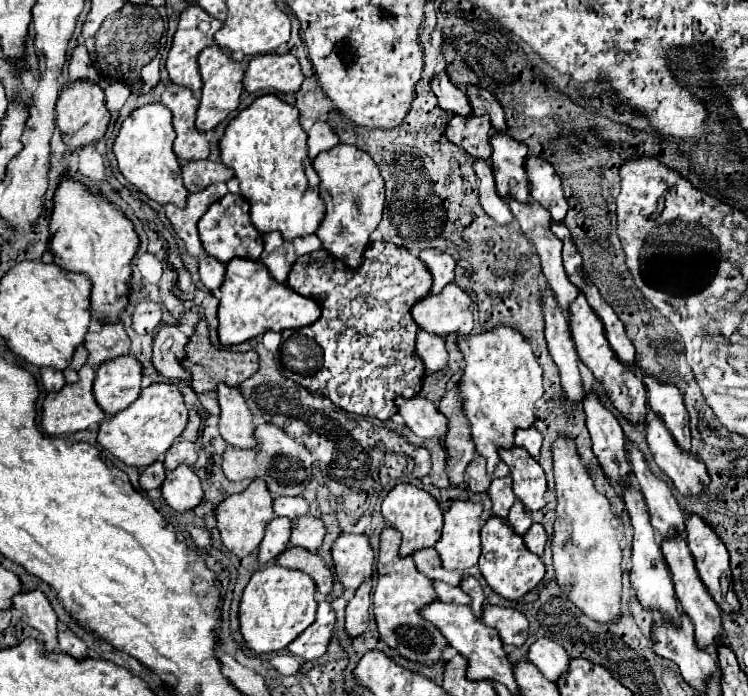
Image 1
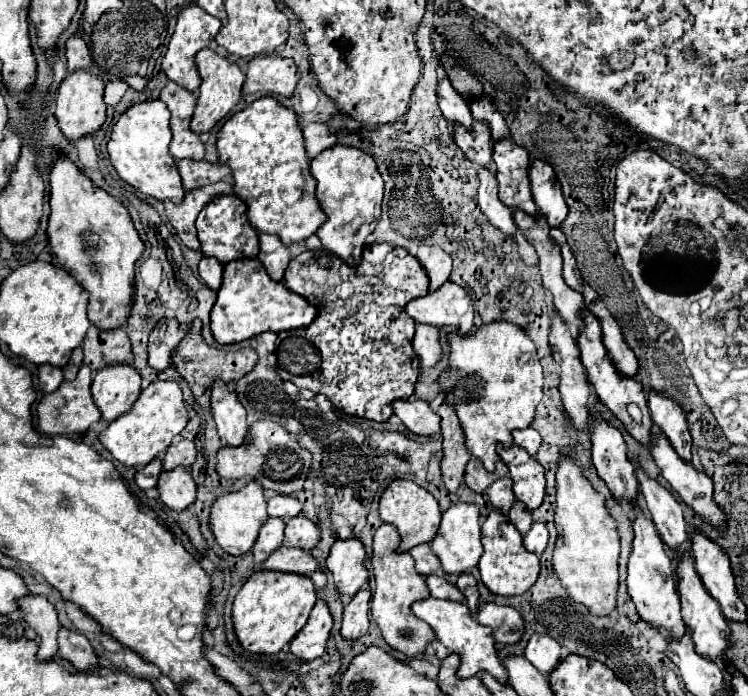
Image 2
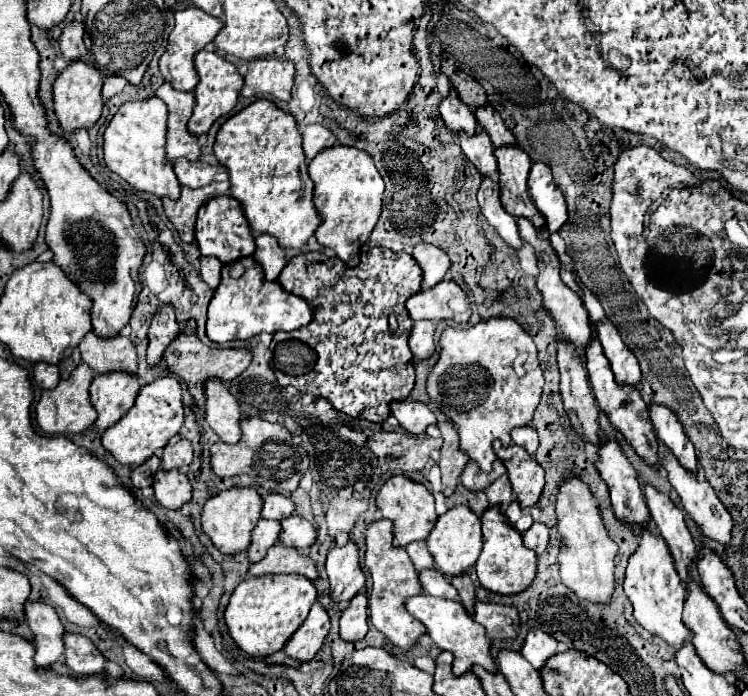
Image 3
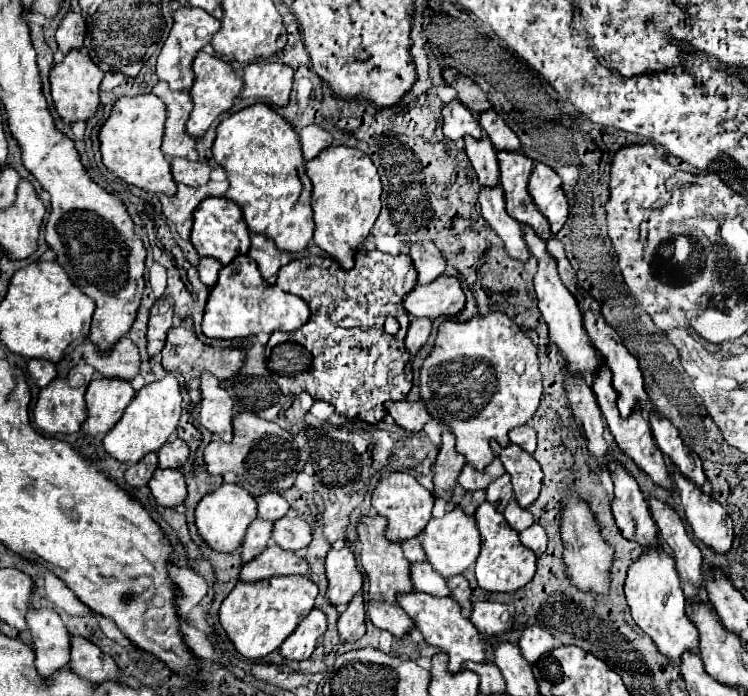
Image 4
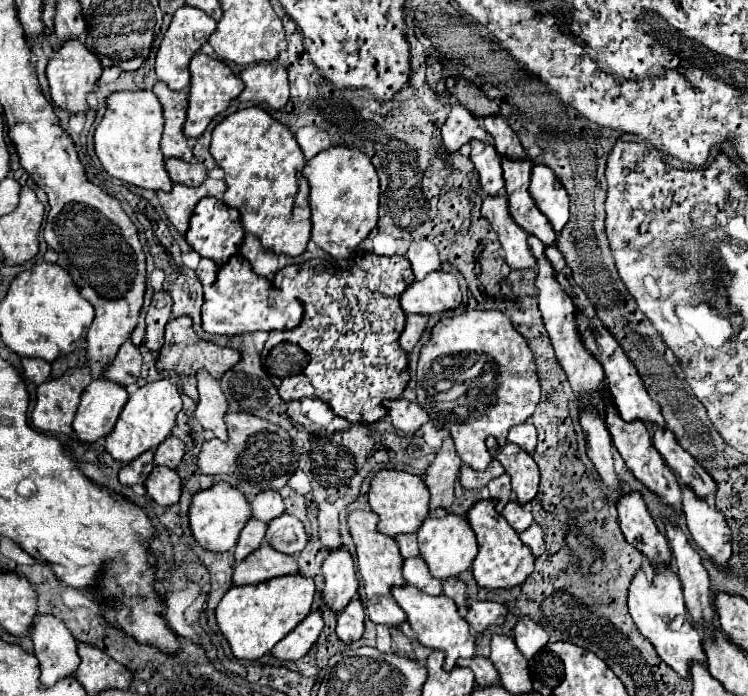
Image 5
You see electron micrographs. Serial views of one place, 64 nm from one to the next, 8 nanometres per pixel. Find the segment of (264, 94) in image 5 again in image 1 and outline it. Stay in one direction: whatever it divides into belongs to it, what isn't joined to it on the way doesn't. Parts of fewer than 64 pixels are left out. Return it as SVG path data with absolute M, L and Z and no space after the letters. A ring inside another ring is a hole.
M264 54L254 56L248 64L244 76L244 88L248 92L256 90L280 90L296 92L304 82L298 58L292 54Z

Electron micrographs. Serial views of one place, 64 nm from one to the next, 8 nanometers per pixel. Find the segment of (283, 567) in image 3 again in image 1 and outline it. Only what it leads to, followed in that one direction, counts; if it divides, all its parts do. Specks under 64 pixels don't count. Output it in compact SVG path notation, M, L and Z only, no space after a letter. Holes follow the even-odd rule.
M288 548L284 554L280 554L276 558L276 564L310 574L316 582L318 592L324 596L328 596L332 592L332 584L334 584L332 570L328 568L328 564L318 554L304 550L304 548Z

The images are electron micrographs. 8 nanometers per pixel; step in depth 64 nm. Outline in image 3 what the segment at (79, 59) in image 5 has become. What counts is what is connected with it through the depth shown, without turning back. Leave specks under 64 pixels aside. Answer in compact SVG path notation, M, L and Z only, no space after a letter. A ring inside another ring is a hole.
M80 60L68 64L68 68L60 72L60 76L54 82L54 112L64 132L76 132L80 128L88 130L100 120L102 108L104 108L104 102L100 96L102 82L104 82L104 76L96 68Z

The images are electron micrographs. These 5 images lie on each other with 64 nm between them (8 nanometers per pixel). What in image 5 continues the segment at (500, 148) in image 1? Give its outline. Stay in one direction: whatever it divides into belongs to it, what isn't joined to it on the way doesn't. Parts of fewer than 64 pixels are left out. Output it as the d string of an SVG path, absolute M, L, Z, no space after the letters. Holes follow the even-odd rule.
M502 156L502 170L504 170L504 182L506 182L504 188L508 194L510 216L528 234L538 236L546 246L554 244L556 234L552 226L548 224L548 218L536 208L536 202L532 200L528 192L532 162L530 160L508 160L506 156Z

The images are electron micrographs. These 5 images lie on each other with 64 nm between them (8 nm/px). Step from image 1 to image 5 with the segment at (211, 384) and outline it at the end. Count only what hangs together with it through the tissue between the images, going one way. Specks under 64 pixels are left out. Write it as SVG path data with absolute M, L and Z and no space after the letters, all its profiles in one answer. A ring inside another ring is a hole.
M180 316L176 320L170 320L166 324L166 342L160 350L158 356L158 370L170 370L176 372L182 378L182 390L188 398L192 398L194 402L198 400L198 390L196 390L196 372L198 370L208 370L214 378L224 376L224 372L232 370L236 364L240 362L240 352L234 348L220 348L212 342L204 342L196 336L196 332L192 330L192 320L188 320L188 316Z

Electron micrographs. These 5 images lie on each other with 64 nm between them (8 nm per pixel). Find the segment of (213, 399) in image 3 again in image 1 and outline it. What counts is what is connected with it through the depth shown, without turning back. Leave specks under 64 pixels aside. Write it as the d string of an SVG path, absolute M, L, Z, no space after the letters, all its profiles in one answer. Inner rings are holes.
M218 384L218 400L220 400L220 434L222 438L240 450L256 448L252 410L248 408L242 392L238 388Z

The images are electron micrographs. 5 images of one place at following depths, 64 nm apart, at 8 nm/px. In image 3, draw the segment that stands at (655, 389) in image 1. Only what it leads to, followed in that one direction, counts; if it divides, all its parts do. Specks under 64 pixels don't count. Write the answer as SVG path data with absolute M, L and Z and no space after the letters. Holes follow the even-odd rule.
M652 404L650 406L650 420L656 428L658 438L664 442L664 446L678 458L680 464L684 464L684 468L688 468L690 472L696 474L694 446L688 440L678 416L672 410L668 410L666 406Z

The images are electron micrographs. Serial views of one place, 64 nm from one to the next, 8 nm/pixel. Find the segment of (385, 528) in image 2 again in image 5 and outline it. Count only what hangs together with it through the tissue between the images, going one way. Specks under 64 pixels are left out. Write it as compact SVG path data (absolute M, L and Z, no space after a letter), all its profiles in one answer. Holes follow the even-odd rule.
M354 510L348 518L350 524L350 534L354 538L356 544L356 558L358 558L358 570L360 576L364 580L364 590L366 590L366 612L368 618L374 624L386 624L386 626L400 626L406 622L404 610L396 604L396 600L392 598L392 588L394 586L404 586L406 580L402 576L402 564L404 558L398 550L398 544L394 538L384 536L376 530L378 524L378 516L372 510Z

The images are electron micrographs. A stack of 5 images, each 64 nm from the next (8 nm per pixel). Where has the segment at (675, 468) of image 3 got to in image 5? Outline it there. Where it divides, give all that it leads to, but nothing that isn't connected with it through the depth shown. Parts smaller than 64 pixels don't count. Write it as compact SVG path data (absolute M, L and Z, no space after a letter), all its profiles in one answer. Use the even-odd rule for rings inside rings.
M682 486L682 492L682 510L694 542L700 544L700 548L704 548L718 566L726 566L732 556L732 536L724 514L716 506L710 506L704 498L696 496L688 486Z

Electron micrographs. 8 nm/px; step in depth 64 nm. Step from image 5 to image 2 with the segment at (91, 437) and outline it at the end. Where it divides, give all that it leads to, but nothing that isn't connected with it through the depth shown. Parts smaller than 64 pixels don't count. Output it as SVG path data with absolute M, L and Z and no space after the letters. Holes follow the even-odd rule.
M130 364L102 368L94 376L92 396L102 412L102 420L112 422L128 412L140 396L140 374Z

